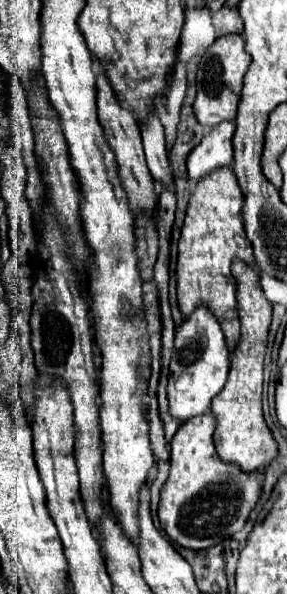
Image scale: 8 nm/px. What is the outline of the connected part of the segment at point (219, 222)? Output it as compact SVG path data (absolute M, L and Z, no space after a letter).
M231 167L215 169L215 173L211 173L211 177L203 177L203 181L195 185L191 199L189 199L187 217L185 217L185 223L181 229L181 239L179 239L179 261L177 261L177 297L179 297L179 309L181 309L183 317L187 317L199 303L207 303L207 307L219 319L231 351L235 349L235 343L239 341L239 317L237 317L237 299L235 299L237 287L235 287L235 279L231 275L231 261L241 259L247 265L255 267L253 247L243 229L241 207L243 207L243 193L237 185L237 177Z

